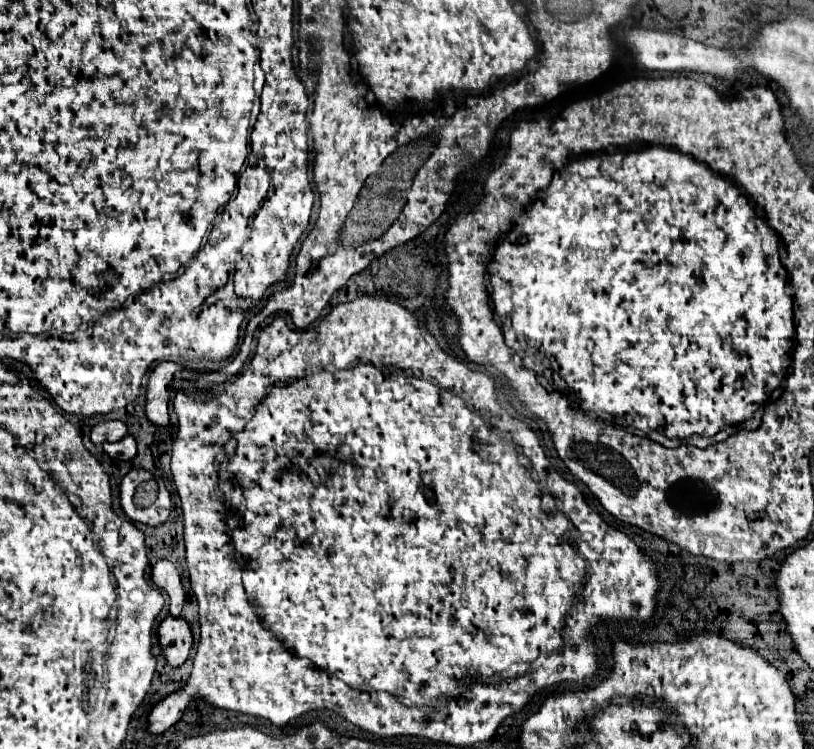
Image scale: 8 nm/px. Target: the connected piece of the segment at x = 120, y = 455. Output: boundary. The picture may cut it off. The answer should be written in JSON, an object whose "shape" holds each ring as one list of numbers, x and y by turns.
{"shape":[[126,435,124,439,116,441,116,443,104,443,102,445,104,453,108,453,112,459,120,459,120,461,130,461,136,455,136,441,134,437]]}

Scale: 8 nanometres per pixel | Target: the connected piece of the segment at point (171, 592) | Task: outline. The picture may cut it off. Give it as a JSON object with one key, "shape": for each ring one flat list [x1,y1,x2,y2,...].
{"shape":[[158,561,152,567,150,579,152,579,152,583,158,589,162,589,162,591,168,593,168,599,170,599,170,615,172,617,180,617,182,605,184,605,184,599,186,599,180,571,170,561]]}

